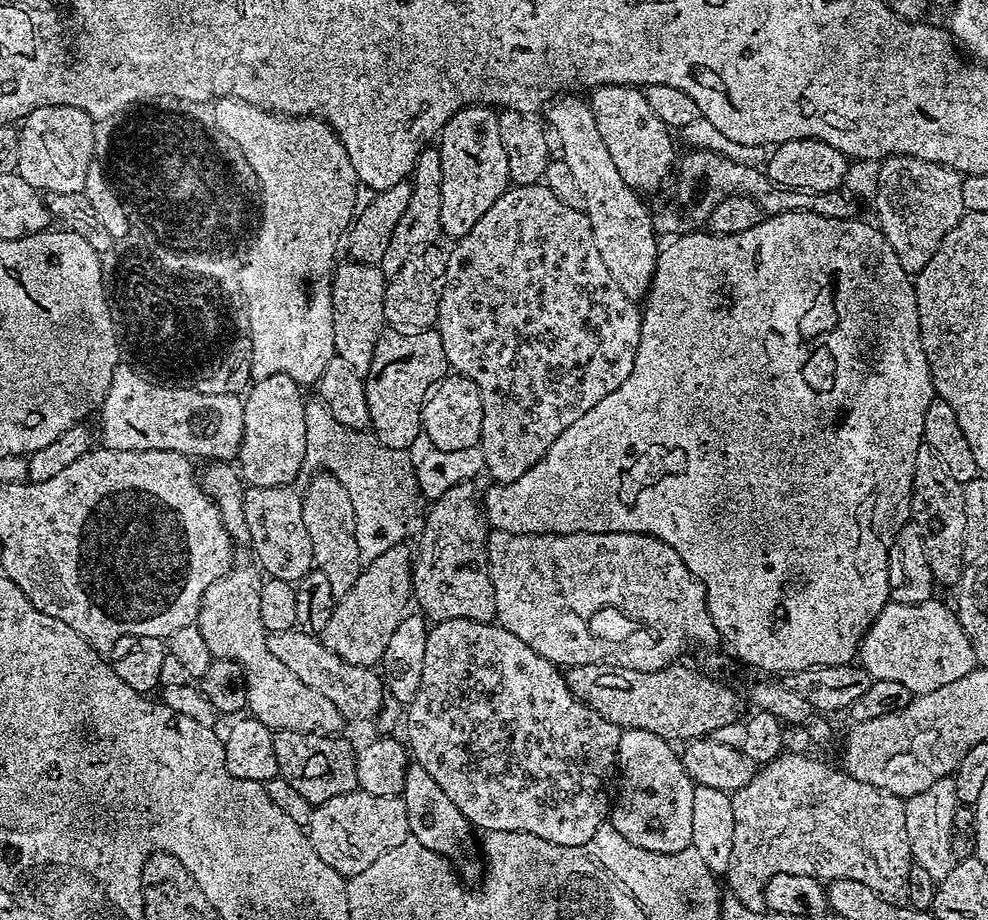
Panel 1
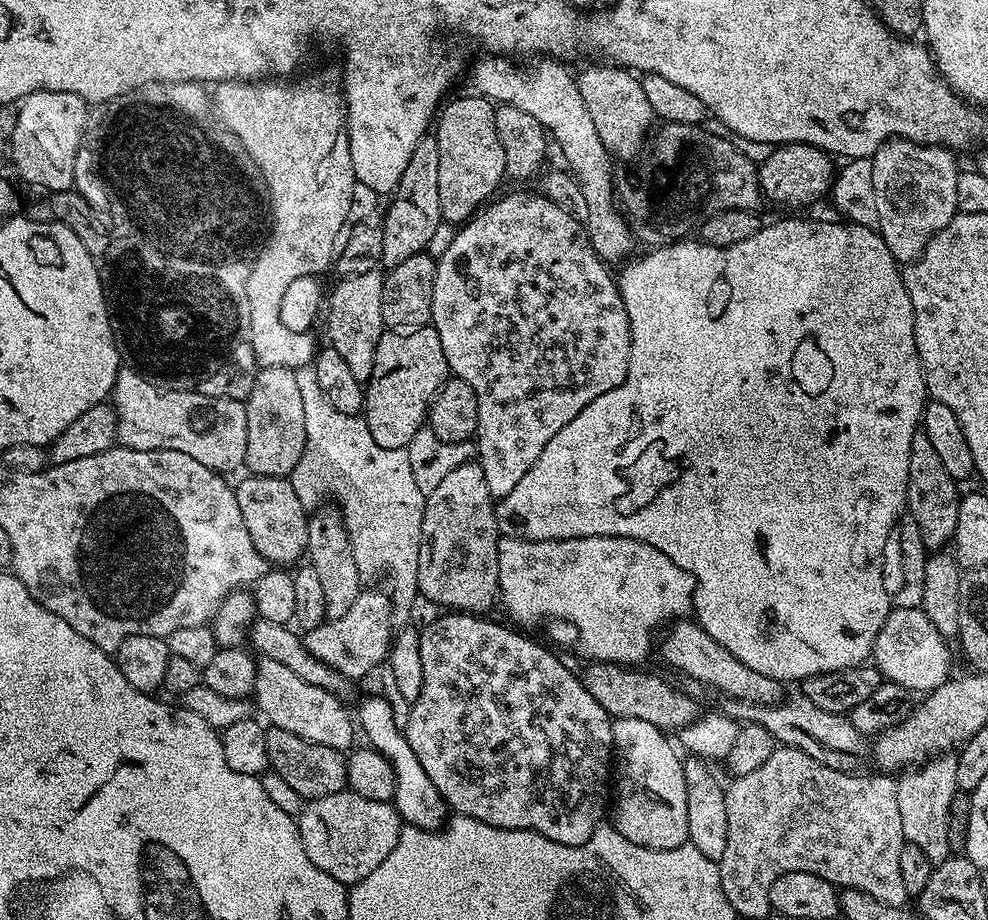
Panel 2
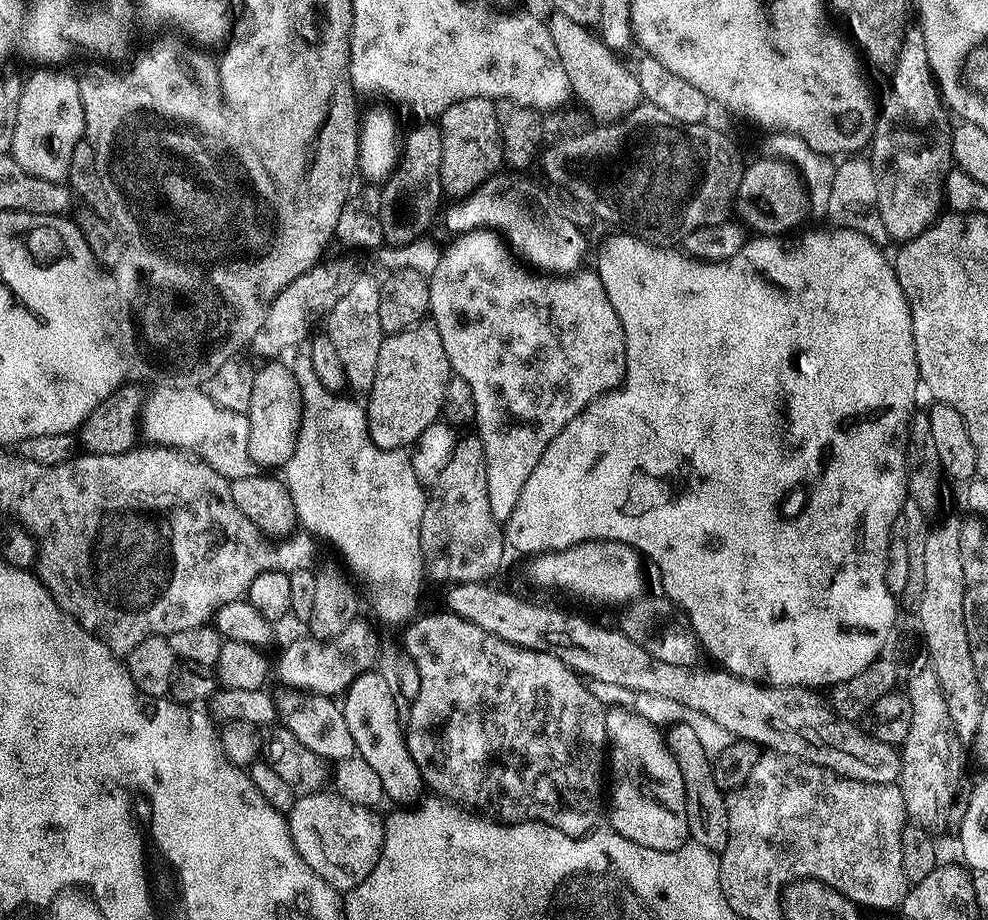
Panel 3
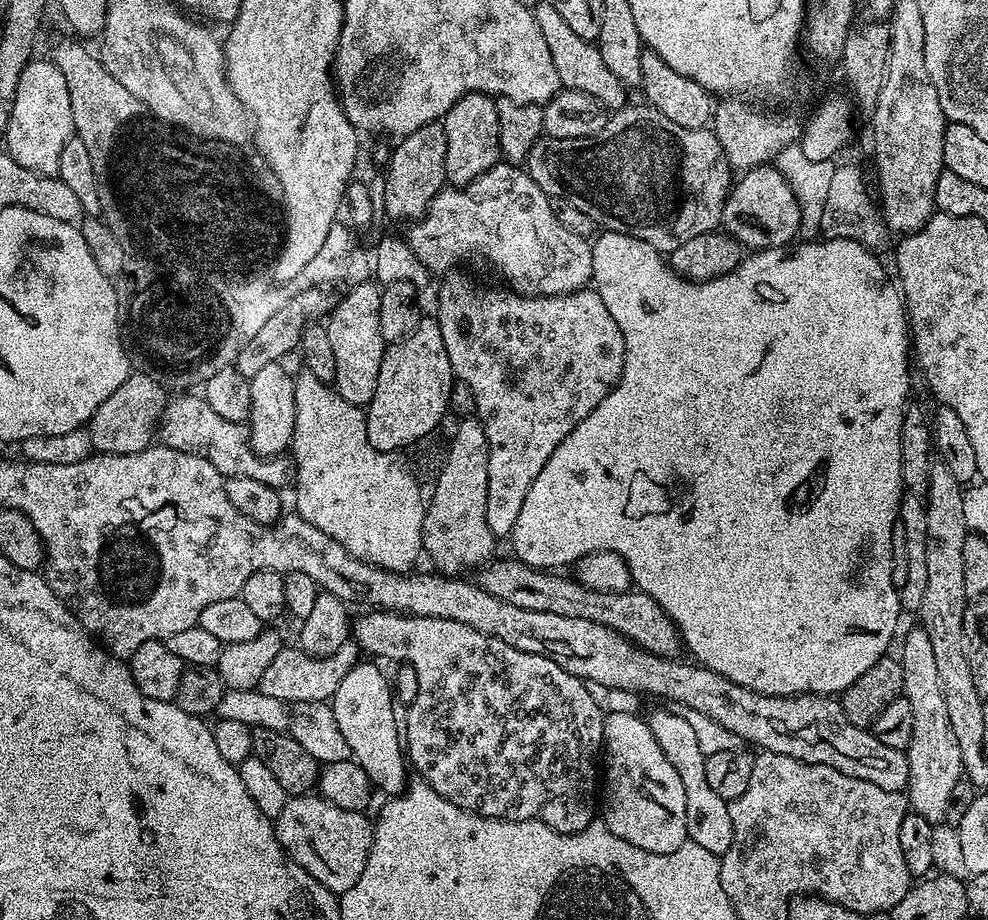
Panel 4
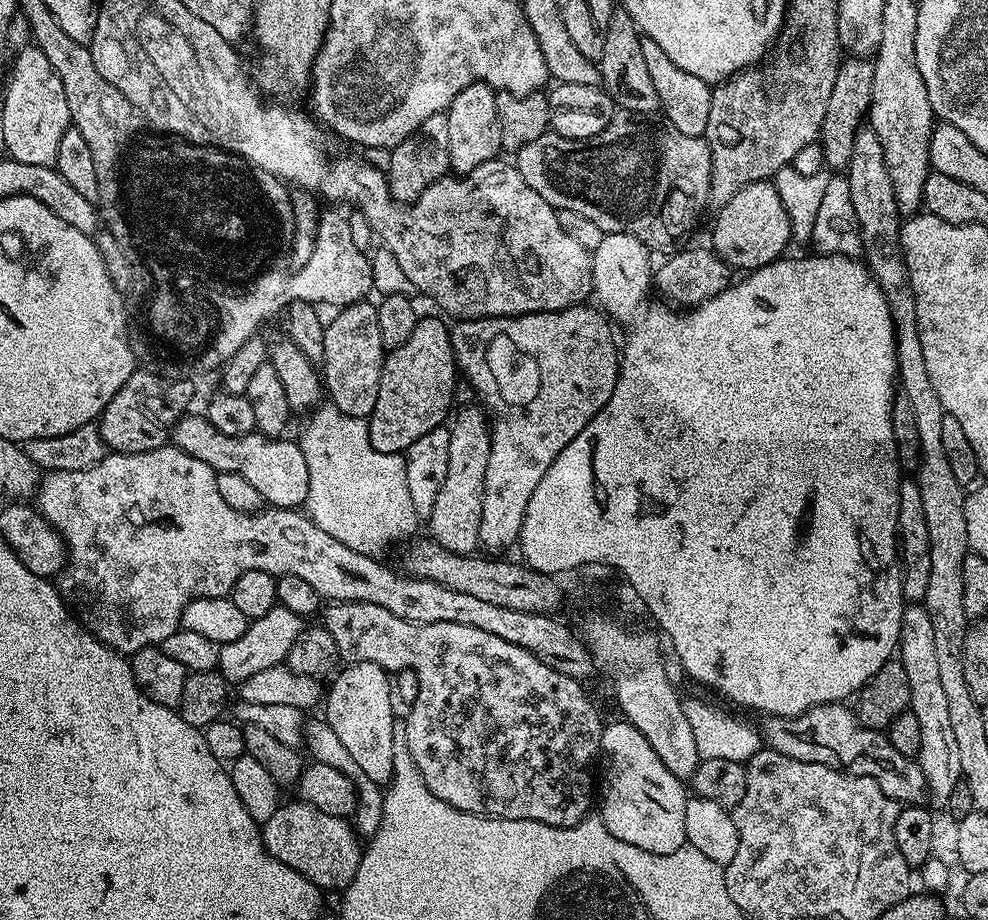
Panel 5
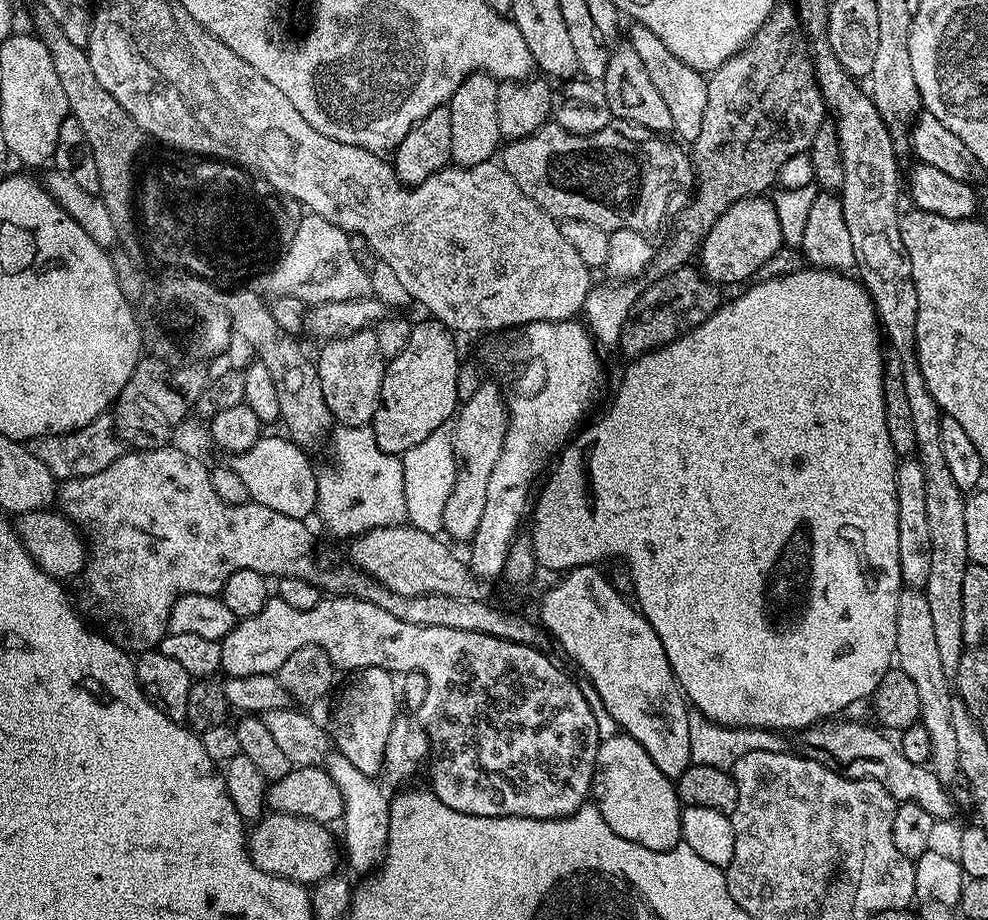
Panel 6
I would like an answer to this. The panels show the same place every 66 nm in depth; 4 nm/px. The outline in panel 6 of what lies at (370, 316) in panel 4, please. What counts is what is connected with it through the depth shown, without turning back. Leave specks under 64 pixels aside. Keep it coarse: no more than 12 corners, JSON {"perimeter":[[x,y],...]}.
{"perimeter":[[372,328],[315,357],[333,421],[371,425],[386,361]]}

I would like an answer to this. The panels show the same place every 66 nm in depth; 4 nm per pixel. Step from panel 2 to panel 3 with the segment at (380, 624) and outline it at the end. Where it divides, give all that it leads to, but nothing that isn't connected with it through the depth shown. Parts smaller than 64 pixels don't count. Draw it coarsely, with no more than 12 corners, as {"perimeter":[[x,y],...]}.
{"perimeter":[[358,618],[327,642],[292,640],[284,685],[339,697],[373,671],[381,637]]}

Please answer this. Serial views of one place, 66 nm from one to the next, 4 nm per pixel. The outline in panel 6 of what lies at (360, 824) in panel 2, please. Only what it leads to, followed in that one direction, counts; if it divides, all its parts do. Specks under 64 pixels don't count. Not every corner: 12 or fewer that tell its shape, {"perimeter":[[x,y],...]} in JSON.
{"perimeter":[[269,811],[247,833],[266,874],[315,886],[337,875],[333,829]]}

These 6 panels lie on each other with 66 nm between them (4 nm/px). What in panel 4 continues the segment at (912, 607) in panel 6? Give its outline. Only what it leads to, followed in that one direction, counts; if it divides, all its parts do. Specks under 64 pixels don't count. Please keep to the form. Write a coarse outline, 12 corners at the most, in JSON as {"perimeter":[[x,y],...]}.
{"perimeter":[[915,626],[898,659],[914,713],[911,811],[943,825],[962,754],[930,634]]}

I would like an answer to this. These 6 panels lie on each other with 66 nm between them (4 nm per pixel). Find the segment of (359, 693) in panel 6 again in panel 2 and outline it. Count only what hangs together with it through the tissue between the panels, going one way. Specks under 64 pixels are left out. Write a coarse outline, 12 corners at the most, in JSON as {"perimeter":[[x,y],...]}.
{"perimeter":[[380,694],[360,704],[358,728],[396,775],[405,825],[443,829],[446,805]]}

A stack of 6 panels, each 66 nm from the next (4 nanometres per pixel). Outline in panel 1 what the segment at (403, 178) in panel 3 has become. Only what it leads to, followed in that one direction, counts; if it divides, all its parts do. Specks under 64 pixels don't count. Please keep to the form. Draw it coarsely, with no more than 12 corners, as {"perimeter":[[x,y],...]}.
{"perimeter":[[420,152],[409,206],[378,267],[398,274],[418,246],[441,239],[442,158]]}

